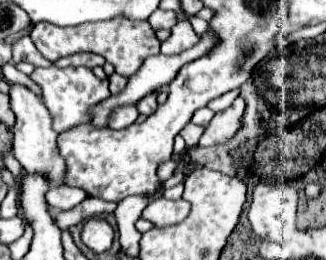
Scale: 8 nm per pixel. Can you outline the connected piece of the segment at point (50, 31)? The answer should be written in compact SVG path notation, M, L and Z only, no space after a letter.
M112 18L110 22L86 22L82 26L68 26L68 28L60 28L50 22L38 22L30 38L50 62L56 62L58 58L76 52L94 52L104 56L104 60L110 62L122 76L136 74L142 66L142 20Z

